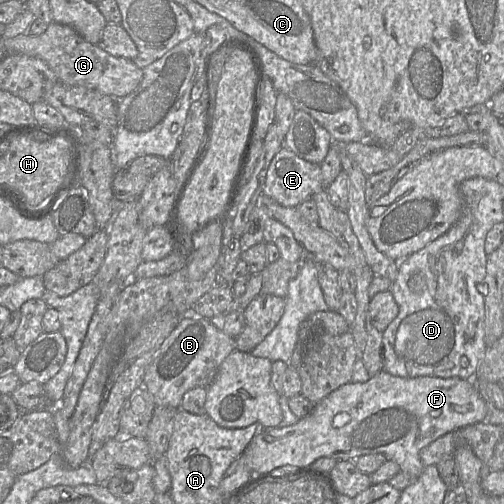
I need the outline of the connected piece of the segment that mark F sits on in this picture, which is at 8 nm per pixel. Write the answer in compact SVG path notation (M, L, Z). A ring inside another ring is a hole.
M382 370L367 382L349 382L340 386L293 425L282 428L259 426L243 455L252 472L258 475L286 465L309 468L321 457L355 461L363 455L381 453L387 460L395 461L402 472L417 479L425 468L420 458L424 447L451 431L485 421L487 414L488 404L472 380L432 376L402 378Z

